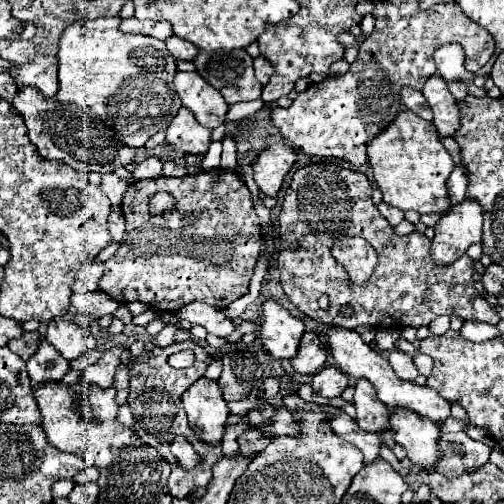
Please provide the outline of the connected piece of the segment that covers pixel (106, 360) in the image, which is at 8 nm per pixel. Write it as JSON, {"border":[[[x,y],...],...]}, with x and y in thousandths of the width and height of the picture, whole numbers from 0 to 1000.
{"border":[[[224,688],[208,696],[196,708],[196,716],[188,716],[185,724],[161,736],[159,756],[165,756],[169,764],[185,764],[185,768],[220,768],[240,700],[244,700],[244,688]]]}

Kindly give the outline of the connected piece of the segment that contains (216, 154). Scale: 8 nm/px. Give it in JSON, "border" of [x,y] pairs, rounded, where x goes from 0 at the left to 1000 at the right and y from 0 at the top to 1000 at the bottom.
{"border":[[[438,280],[421,282],[413,302],[403,313],[401,333],[405,337],[415,337],[437,331],[438,306],[440,306],[440,282]]]}

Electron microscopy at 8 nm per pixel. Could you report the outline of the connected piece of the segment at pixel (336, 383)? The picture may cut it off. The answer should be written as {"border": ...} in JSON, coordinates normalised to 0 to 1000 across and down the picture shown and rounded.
{"border":[[[641,728],[621,744],[617,768],[625,772],[629,784],[661,792],[673,788],[692,768],[692,748],[669,728]]]}

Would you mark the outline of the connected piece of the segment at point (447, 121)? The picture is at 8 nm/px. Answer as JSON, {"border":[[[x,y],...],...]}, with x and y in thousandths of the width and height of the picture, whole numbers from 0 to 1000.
{"border":[[[859,149],[855,157],[847,157],[843,173],[839,173],[839,188],[851,200],[859,228],[863,228],[863,252],[871,260],[875,272],[899,272],[903,260],[911,256],[911,212],[907,200],[899,196],[899,188],[887,177],[883,157]]]}

